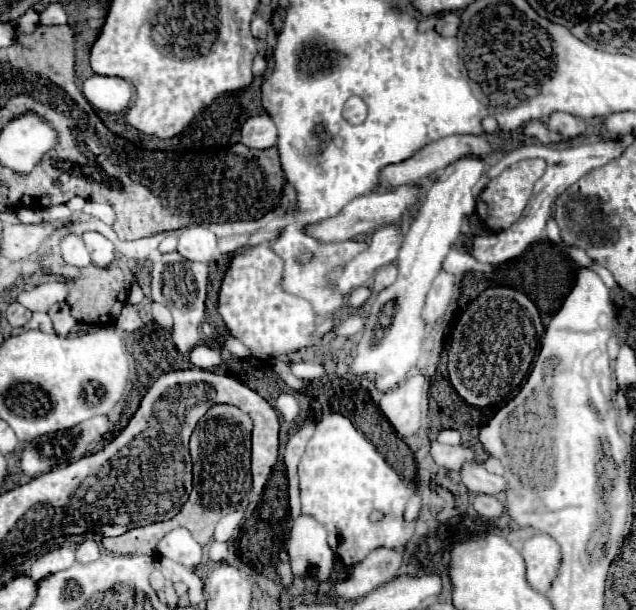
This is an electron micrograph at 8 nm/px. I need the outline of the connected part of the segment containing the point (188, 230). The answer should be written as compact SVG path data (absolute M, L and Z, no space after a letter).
M186 226L180 234L178 252L194 262L208 264L216 252L218 236L206 226Z

